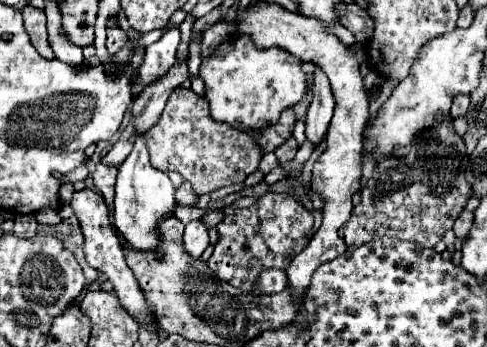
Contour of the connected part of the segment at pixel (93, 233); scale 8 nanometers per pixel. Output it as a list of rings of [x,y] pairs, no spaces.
[[[83,189],[83,191],[75,191],[73,193],[73,199],[71,199],[71,207],[75,211],[75,217],[79,219],[79,225],[81,225],[81,233],[85,237],[83,241],[83,253],[85,253],[85,259],[87,263],[101,271],[103,275],[107,275],[107,279],[113,283],[113,291],[117,293],[121,305],[127,309],[127,313],[141,325],[141,327],[157,327],[159,329],[159,321],[157,321],[157,315],[155,311],[151,309],[151,305],[147,303],[147,297],[145,293],[141,291],[133,271],[127,267],[125,263],[125,255],[123,255],[123,247],[121,247],[121,241],[119,241],[119,235],[113,227],[113,223],[109,221],[109,209],[103,201],[103,197],[99,193],[95,193],[93,189]]]

